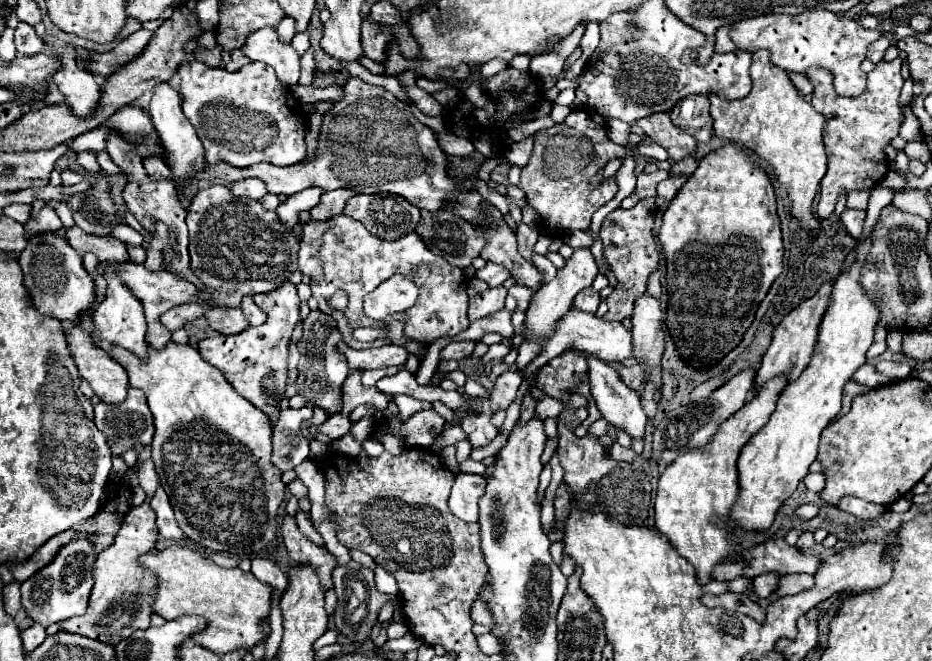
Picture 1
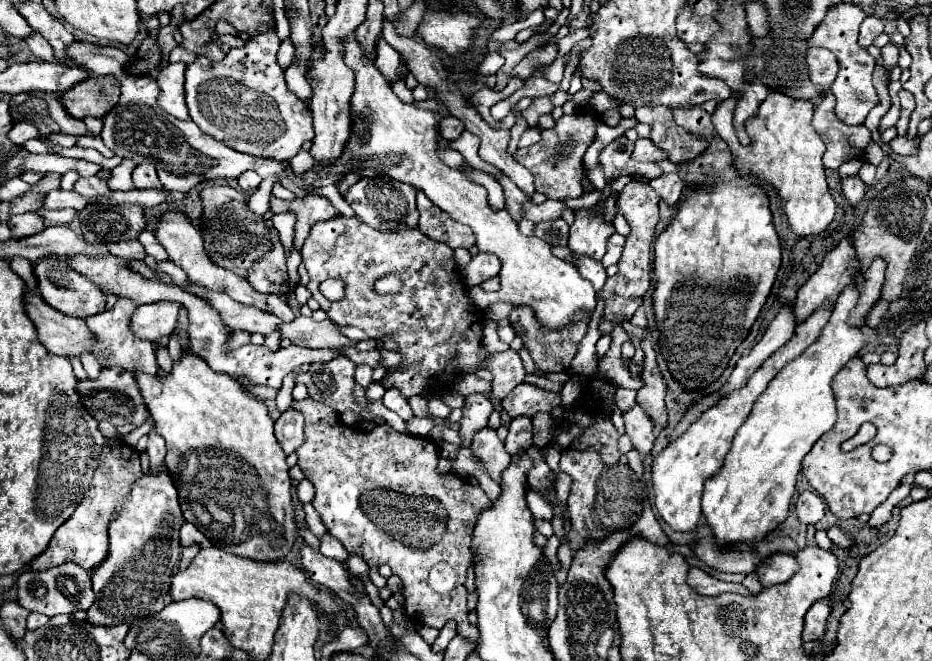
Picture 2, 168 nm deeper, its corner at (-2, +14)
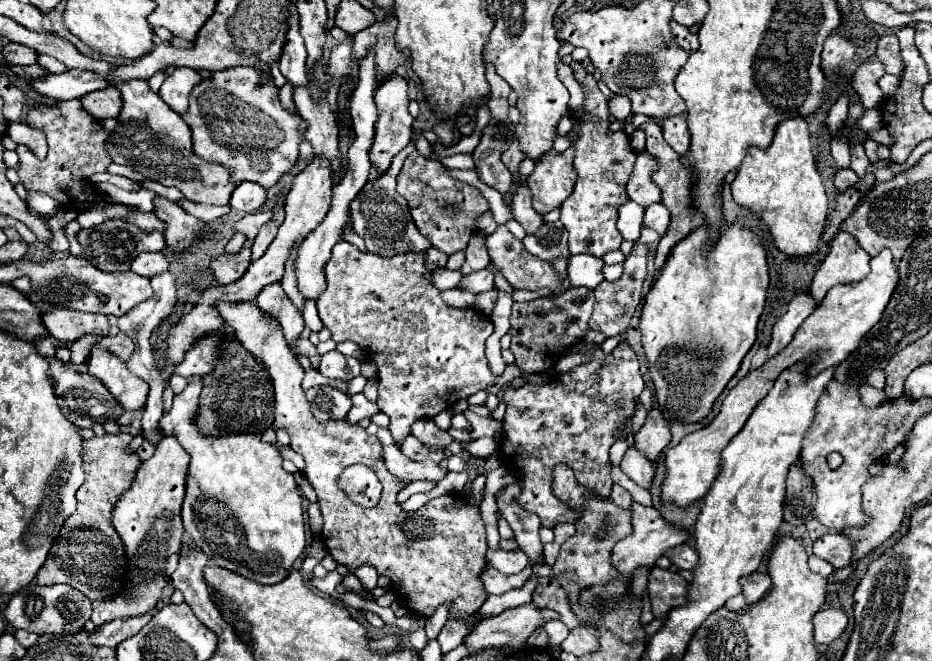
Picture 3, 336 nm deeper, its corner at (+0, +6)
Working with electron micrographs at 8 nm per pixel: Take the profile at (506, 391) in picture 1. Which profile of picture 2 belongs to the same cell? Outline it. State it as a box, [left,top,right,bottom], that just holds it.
[302,215,526,401]

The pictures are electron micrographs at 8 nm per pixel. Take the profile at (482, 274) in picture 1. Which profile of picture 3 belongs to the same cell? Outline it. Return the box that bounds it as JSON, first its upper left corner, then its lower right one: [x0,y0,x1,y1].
[458,269,494,293]

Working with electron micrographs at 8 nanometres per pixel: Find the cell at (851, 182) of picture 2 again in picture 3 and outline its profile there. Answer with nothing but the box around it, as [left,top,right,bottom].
[834,167,860,191]

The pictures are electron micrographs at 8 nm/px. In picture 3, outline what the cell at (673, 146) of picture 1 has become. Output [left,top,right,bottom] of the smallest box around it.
[640,123,704,275]

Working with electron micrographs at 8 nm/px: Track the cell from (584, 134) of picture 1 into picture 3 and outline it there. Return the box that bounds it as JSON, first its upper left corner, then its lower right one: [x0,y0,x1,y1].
[528,147,576,215]

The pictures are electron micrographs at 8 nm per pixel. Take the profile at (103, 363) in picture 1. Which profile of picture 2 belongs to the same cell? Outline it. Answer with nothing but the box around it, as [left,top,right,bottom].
[26,291,98,357]

